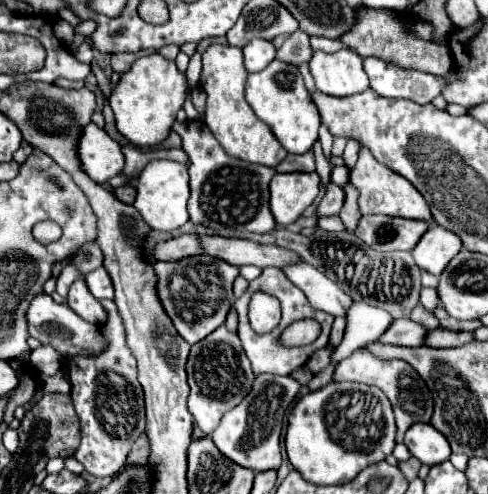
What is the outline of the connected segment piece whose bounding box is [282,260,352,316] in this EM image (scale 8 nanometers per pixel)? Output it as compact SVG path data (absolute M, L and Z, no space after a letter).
M306 260L290 262L282 268L282 272L294 286L298 286L306 294L314 310L344 316L346 308L352 304L352 298L340 286L330 282L320 270L310 266Z

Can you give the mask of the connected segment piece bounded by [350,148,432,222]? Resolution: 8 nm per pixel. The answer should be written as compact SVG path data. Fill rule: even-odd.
M360 148L358 162L350 172L350 184L360 192L360 212L362 214L386 214L386 216L404 216L404 218L424 218L426 222L432 220L430 208L422 194L400 174L390 170L388 166L376 162L370 150Z

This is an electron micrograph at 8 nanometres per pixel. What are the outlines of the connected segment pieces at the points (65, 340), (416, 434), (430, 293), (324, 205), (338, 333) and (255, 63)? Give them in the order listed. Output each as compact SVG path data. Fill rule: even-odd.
M40 294L30 302L28 310L28 330L32 338L38 338L42 344L52 346L62 356L76 356L76 354L98 354L106 348L106 340L102 340L100 326L84 322L68 304L54 302L48 294Z
M414 424L404 436L404 444L422 464L440 464L450 458L448 440L432 424Z
M422 288L422 292L420 292L420 302L422 302L422 306L426 306L426 310L432 312L432 310L440 304L436 288Z
M330 182L328 190L326 190L326 196L322 198L322 202L318 206L318 216L338 214L342 204L344 204L344 190L342 190L342 186L336 186L334 182Z
M335 317L330 332L329 342L335 346L340 344L343 339L344 329L345 319L343 317Z
M250 40L244 48L244 66L248 72L264 70L276 58L276 48L270 40Z

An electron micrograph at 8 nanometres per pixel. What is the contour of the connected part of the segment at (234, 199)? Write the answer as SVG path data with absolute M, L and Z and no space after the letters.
M202 120L174 122L172 128L180 134L182 150L188 156L190 190L192 190L188 200L190 220L194 224L202 224L214 230L240 226L250 232L260 232L260 234L268 232L270 230L268 184L276 174L276 170L228 156Z

